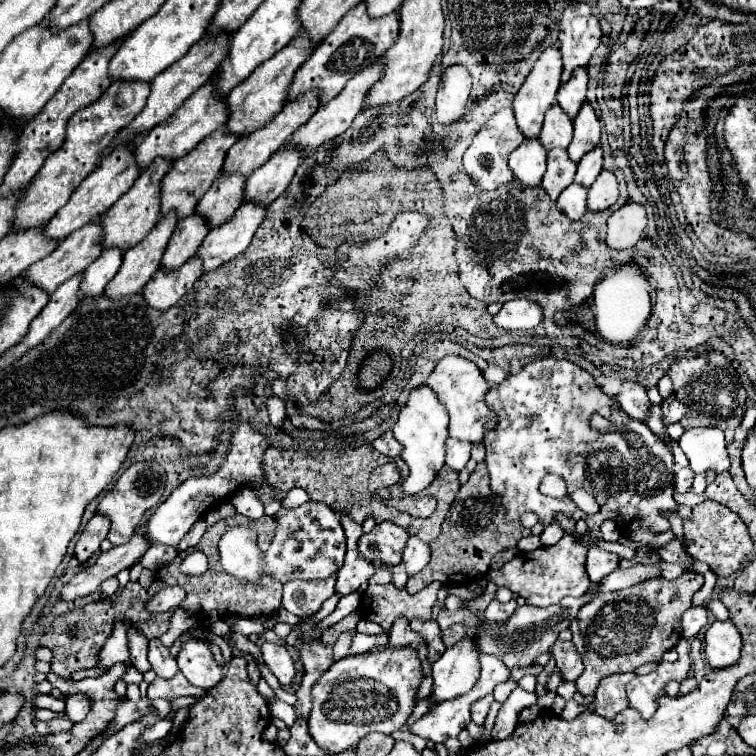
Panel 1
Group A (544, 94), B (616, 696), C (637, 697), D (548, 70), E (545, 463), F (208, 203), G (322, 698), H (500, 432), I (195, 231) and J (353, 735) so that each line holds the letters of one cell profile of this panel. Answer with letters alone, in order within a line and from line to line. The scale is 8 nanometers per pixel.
A D
B
C
E H
F
G J
I

